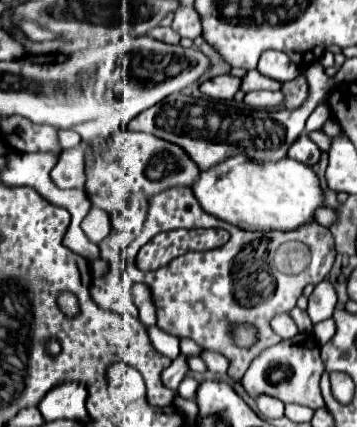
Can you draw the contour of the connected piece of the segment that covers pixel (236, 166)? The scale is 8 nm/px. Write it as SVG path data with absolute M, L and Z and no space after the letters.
M232 156L218 168L204 170L192 188L202 208L220 220L242 230L296 230L314 220L314 212L324 206L324 190L316 172L296 160L280 160L278 164L262 164L244 156Z

